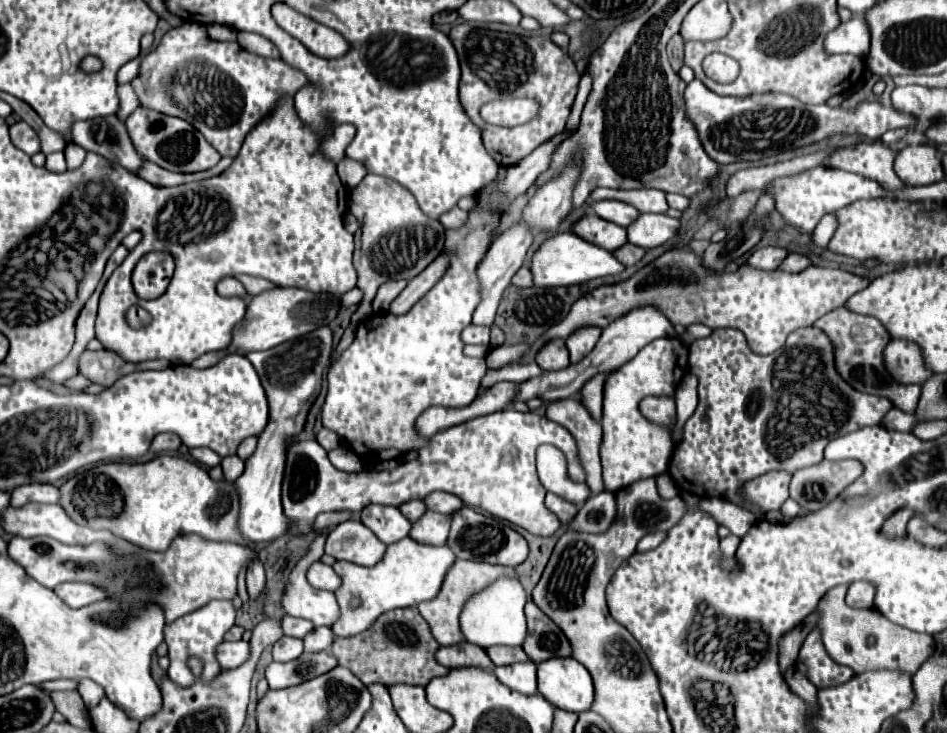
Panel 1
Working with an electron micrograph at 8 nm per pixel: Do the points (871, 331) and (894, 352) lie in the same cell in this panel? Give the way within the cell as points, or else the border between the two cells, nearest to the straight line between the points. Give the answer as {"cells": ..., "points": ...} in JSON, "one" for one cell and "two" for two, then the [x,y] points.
{"cells":"two","points":[[890,340],[883,351],[883,361],[890,376],[901,385],[920,385]]}

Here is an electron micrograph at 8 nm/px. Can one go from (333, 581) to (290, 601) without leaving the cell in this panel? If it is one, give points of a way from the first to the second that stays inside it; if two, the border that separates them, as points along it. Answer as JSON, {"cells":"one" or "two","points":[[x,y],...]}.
{"cells":"two","points":[[321,560],[317,561],[316,563],[313,563],[309,567],[309,570],[306,570],[307,581],[317,589],[333,592]]}

